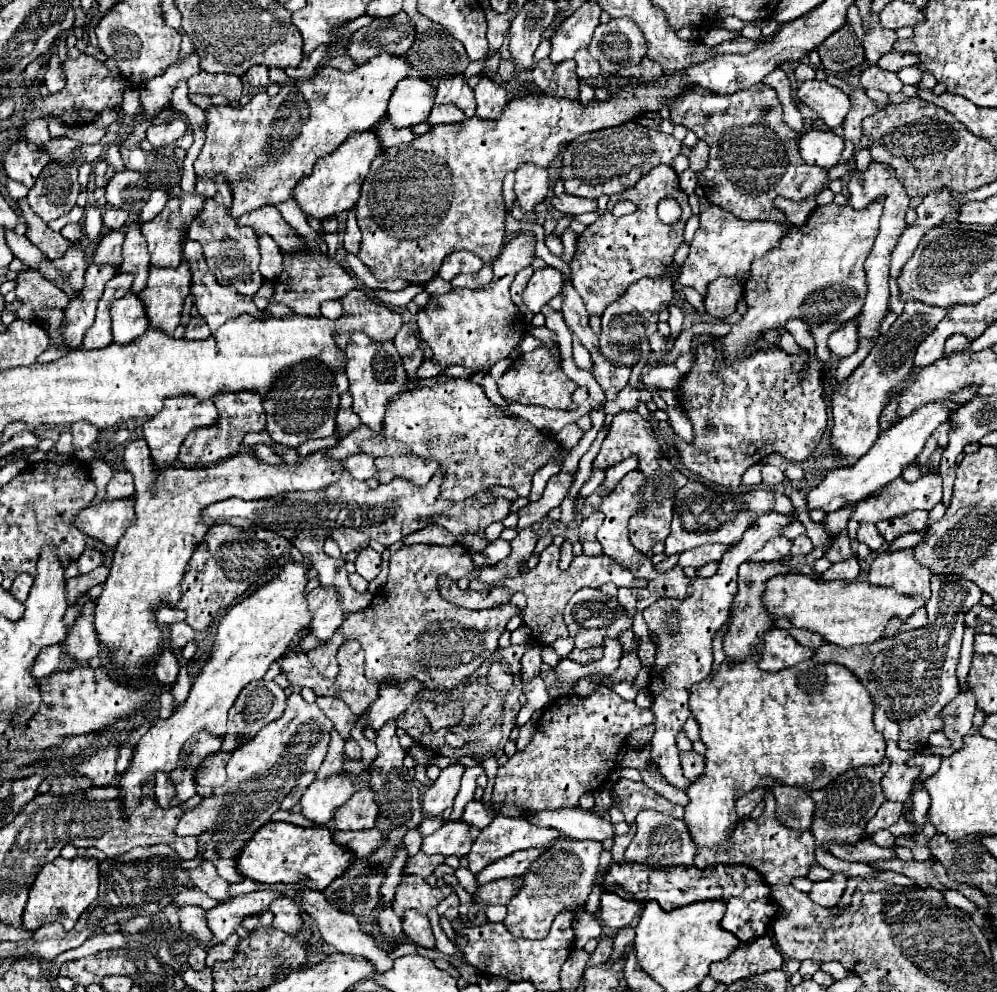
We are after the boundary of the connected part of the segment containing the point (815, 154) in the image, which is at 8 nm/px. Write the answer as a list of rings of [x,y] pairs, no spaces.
[[[807,131],[801,135],[799,139],[799,149],[801,149],[801,157],[809,163],[809,165],[817,165],[817,167],[825,167],[831,169],[841,153],[843,153],[845,141],[835,135],[833,131]]]

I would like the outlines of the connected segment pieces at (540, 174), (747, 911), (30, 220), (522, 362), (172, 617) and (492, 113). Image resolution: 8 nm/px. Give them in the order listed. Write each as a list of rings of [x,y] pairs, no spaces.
[[[521,165],[515,171],[515,195],[521,203],[525,215],[533,213],[533,207],[541,201],[545,201],[549,193],[549,171],[539,165]]]
[[[611,861],[609,871],[601,881],[603,891],[617,893],[633,901],[655,899],[663,911],[671,911],[703,899],[723,899],[727,905],[721,927],[735,933],[741,941],[753,941],[767,933],[767,925],[777,911],[777,905],[769,901],[771,887],[763,883],[757,871],[745,865],[711,865],[709,869],[697,869],[693,865],[677,865],[677,869],[645,869],[645,865],[625,865]]]
[[[27,199],[17,201],[17,209],[19,209],[19,213],[21,213],[21,217],[23,217],[25,225],[27,225],[27,233],[25,235],[29,237],[29,241],[33,245],[37,245],[49,259],[51,257],[53,259],[63,257],[65,251],[69,249],[69,241],[65,237],[61,237],[61,233],[51,231],[49,225],[45,221],[41,221],[41,217],[37,217],[31,211]]]
[[[545,341],[545,343],[547,343],[547,347],[521,355],[503,373],[503,377],[497,381],[499,393],[503,399],[509,399],[509,401],[515,401],[521,405],[539,405],[539,407],[553,407],[553,409],[569,407],[571,395],[577,389],[577,385],[567,379],[567,375],[561,369],[559,357],[549,349],[549,347],[557,349],[557,345],[553,341]]]
[[[163,607],[161,611],[159,609],[156,613],[156,619],[159,623],[167,623],[169,625],[169,623],[177,623],[177,621],[183,621],[186,618],[186,612],[183,610]]]
[[[481,75],[479,85],[475,87],[477,97],[477,115],[483,119],[497,119],[503,107],[509,103],[507,91],[493,79]]]

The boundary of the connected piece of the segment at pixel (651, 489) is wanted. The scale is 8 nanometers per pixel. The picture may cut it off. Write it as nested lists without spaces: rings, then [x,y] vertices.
[[[621,411],[619,415],[613,417],[611,423],[611,431],[605,437],[601,451],[595,459],[595,467],[609,467],[609,465],[617,465],[623,459],[627,459],[629,455],[637,453],[639,455],[639,471],[645,473],[645,477],[649,479],[645,491],[643,491],[643,499],[645,499],[645,511],[637,513],[637,517],[631,517],[629,521],[629,537],[631,543],[635,545],[635,549],[639,553],[649,553],[653,547],[653,541],[665,541],[665,537],[669,535],[669,523],[671,523],[671,511],[673,511],[673,499],[677,489],[681,489],[687,483],[687,477],[669,463],[669,459],[665,459],[663,455],[659,455],[659,443],[657,437],[653,433],[651,423],[647,423],[647,419],[643,417],[633,417],[635,413],[629,411]]]

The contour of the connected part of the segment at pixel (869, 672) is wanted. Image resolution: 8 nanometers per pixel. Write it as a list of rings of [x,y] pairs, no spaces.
[[[933,575],[931,597],[925,605],[929,613],[929,623],[925,627],[875,641],[871,645],[839,647],[825,643],[821,645],[821,649],[817,649],[813,661],[837,661],[839,665],[851,669],[867,687],[873,701],[887,711],[887,717],[899,723],[899,747],[923,751],[927,747],[929,733],[943,729],[941,709],[959,693],[957,663],[961,655],[965,613],[969,613],[973,605],[979,605],[981,595],[981,589],[969,579]]]

